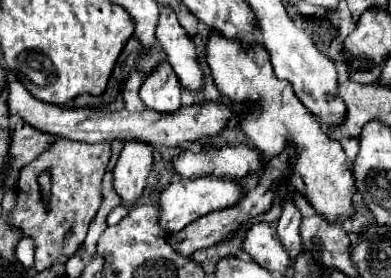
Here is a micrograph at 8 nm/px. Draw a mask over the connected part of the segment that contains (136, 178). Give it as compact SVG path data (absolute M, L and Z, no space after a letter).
M125 141L125 147L119 155L119 161L115 165L113 177L115 177L115 191L121 195L123 201L137 201L145 189L145 179L153 167L153 145L145 145L143 141Z

